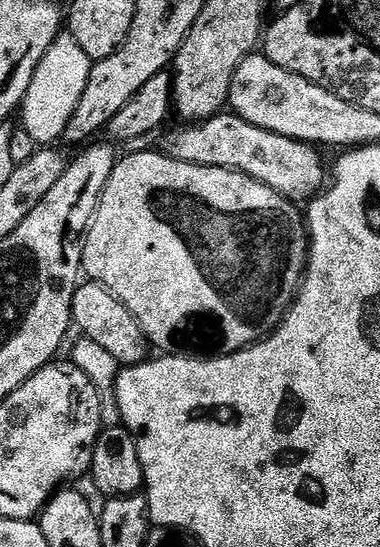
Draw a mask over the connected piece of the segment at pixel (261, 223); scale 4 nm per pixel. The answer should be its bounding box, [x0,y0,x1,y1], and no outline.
[80,151,308,354]

